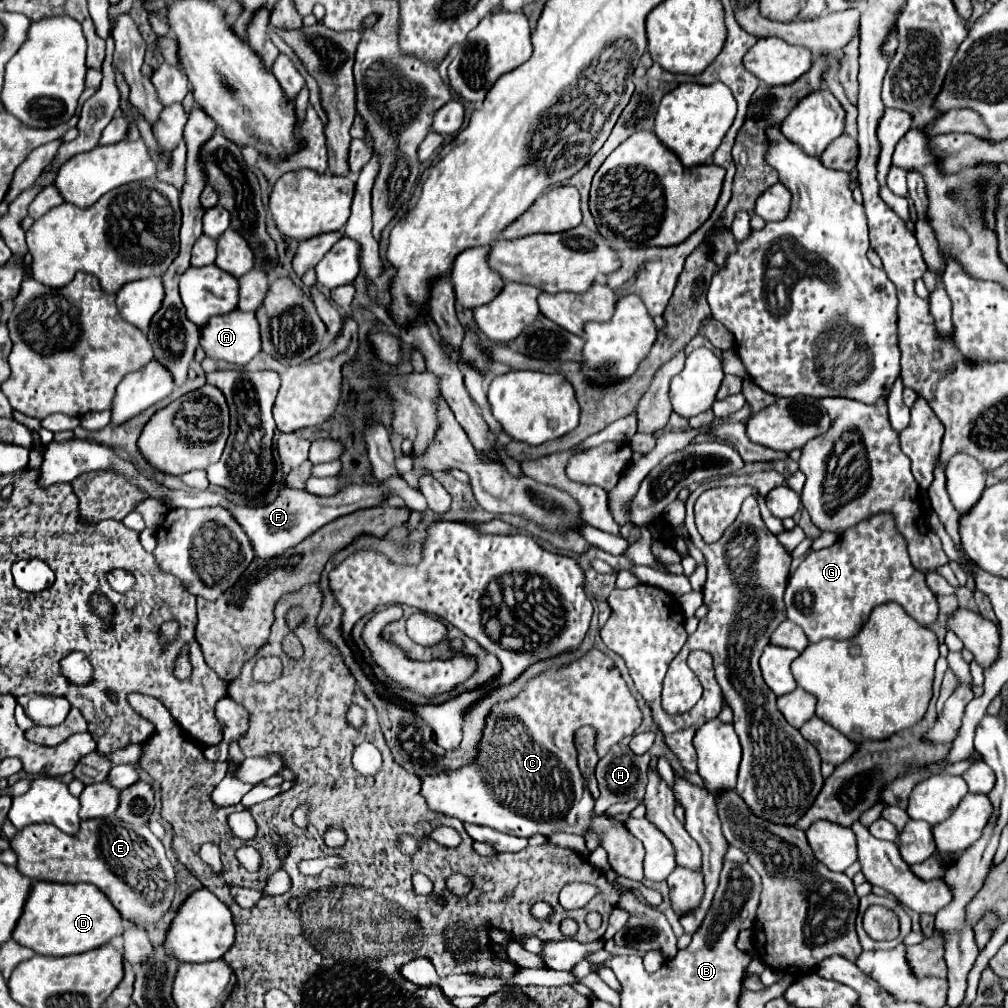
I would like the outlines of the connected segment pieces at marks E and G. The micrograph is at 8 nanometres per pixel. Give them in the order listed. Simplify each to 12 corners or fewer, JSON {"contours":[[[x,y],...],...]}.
{"contours":[[[148,827],[10,839],[36,881],[94,883],[132,923],[158,921],[176,879]],[[886,513],[810,551],[786,617],[810,643],[856,637],[872,609],[924,627],[936,595]]]}

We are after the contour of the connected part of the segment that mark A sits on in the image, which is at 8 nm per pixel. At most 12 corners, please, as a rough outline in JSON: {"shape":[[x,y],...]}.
{"shape":[[234,309],[202,327],[210,359],[246,365],[260,353],[254,313]]}

